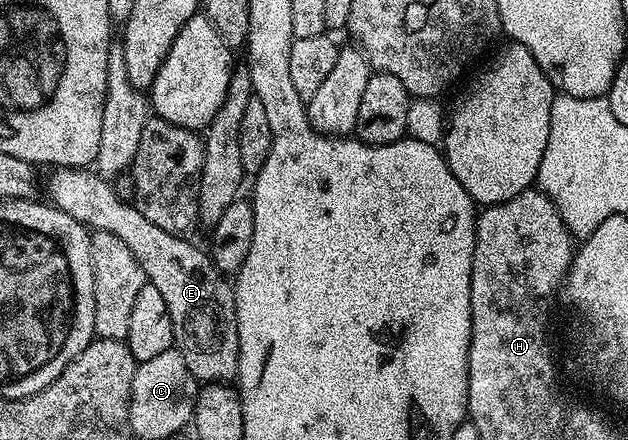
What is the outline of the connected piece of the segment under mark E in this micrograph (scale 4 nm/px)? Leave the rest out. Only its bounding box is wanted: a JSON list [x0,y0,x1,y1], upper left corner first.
[46,167,240,383]

